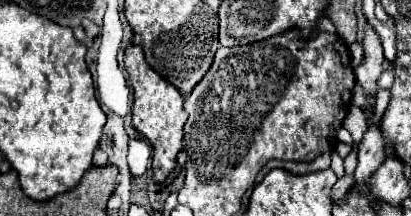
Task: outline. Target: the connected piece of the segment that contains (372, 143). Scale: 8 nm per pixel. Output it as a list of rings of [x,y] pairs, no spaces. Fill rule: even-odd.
[[[366,113],[366,119],[368,119],[370,129],[366,131],[362,143],[358,145],[358,167],[354,171],[354,179],[356,179],[356,183],[360,187],[362,187],[362,183],[368,181],[368,177],[386,159],[386,155],[384,155],[384,139],[382,139],[382,133],[378,131],[378,127],[372,123],[372,113]]]

